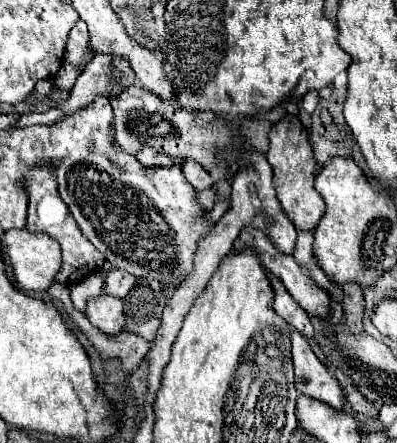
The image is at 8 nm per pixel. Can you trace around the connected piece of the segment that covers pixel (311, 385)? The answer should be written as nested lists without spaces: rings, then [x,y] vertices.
[[[292,332],[290,338],[292,338],[292,362],[294,362],[294,374],[296,374],[296,388],[300,390],[300,394],[320,400],[336,410],[346,408],[352,416],[356,416],[356,412],[348,408],[346,394],[340,382],[316,358],[308,340],[298,332]]]

